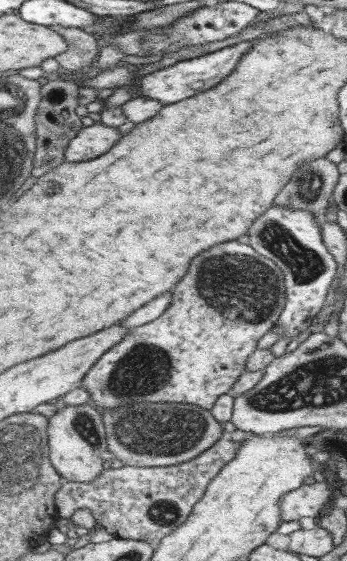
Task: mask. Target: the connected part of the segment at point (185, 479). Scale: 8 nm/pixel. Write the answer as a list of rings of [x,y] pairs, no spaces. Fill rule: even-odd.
[[[226,435],[209,450],[190,461],[164,467],[122,465],[108,468],[94,483],[65,481],[55,495],[59,515],[72,517],[76,509],[87,508],[102,526],[116,538],[135,539],[158,545],[167,535],[178,530],[195,505],[207,494],[208,486],[240,451],[243,441],[232,441]]]

